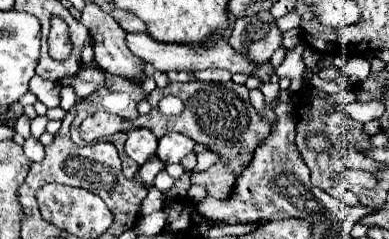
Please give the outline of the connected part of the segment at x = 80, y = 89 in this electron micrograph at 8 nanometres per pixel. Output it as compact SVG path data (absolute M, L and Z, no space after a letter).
M88 67L88 69L80 69L76 75L72 75L68 79L60 79L58 83L62 87L72 87L76 97L86 97L86 95L98 91L106 83L106 77L104 77L102 69Z

